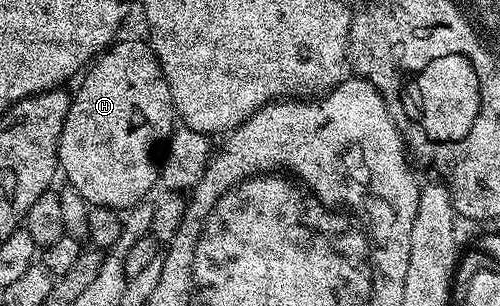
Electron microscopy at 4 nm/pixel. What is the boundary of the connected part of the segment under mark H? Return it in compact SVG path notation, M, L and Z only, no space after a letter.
M122 40L112 43L78 81L79 89L74 89L69 114L63 119L63 129L59 135L59 168L62 175L63 172L67 175L66 183L81 194L88 205L116 210L133 207L154 184L156 187L157 162L155 164L151 155L159 143L160 147L168 139L177 124L171 91L150 43Z

